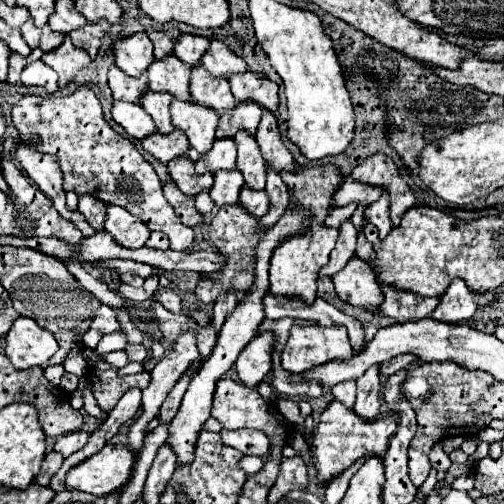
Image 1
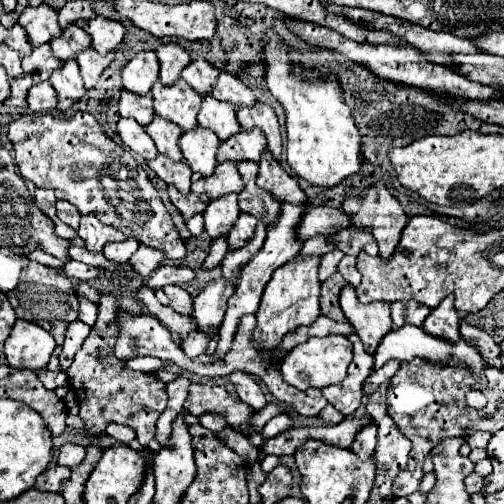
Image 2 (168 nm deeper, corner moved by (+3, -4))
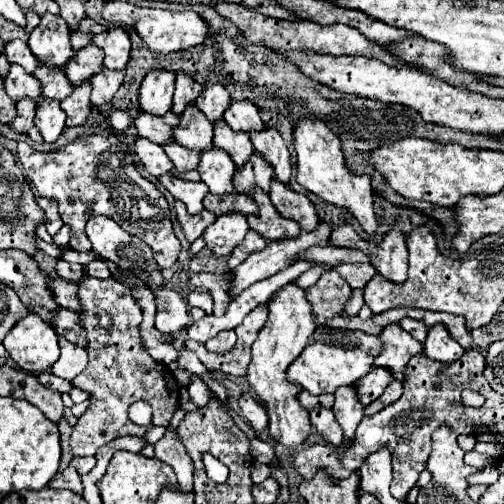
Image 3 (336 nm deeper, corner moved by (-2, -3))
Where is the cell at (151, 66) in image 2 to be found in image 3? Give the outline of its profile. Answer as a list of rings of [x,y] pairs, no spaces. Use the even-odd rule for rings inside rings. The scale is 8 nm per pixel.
[[[150,71],[140,87],[140,107],[150,115],[164,115],[172,109],[174,73]]]

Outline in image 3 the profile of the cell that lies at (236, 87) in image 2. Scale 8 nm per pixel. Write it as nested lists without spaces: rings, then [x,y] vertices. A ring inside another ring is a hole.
[[[232,103],[228,107],[228,111],[224,113],[224,119],[234,131],[250,133],[250,131],[262,131],[264,129],[260,113],[252,103]]]

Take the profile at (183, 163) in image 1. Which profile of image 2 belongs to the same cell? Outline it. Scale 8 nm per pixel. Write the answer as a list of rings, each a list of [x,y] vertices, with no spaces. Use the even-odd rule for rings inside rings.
[[[169,186],[169,198],[171,198],[173,206],[183,214],[185,220],[189,220],[197,212],[203,212],[207,202],[209,202],[209,198],[203,196],[203,194],[199,194],[199,196],[195,196],[193,192],[181,194],[175,186]]]

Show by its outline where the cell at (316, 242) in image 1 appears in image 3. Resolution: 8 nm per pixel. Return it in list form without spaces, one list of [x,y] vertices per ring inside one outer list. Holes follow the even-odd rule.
[[[286,285],[282,287],[274,299],[268,303],[268,321],[258,333],[258,341],[252,345],[252,363],[248,367],[246,379],[260,403],[264,405],[268,413],[268,431],[272,441],[296,449],[302,445],[308,435],[310,435],[310,413],[298,403],[298,393],[300,387],[292,385],[286,379],[286,369],[288,365],[302,353],[302,349],[308,345],[310,335],[316,331],[312,307],[306,301],[306,293],[300,291],[296,285]]]

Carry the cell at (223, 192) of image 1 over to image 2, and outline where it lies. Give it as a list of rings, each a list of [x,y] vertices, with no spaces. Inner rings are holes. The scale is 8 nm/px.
[[[227,194],[227,196],[211,200],[203,216],[205,216],[205,230],[209,232],[211,238],[227,234],[239,216],[237,194]]]

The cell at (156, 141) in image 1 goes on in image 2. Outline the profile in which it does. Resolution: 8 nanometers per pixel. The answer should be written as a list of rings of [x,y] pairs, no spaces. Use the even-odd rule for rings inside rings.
[[[157,154],[153,160],[147,162],[147,166],[167,184],[175,184],[183,194],[189,192],[191,186],[191,166],[187,164],[187,160],[171,160],[169,156],[161,156]]]

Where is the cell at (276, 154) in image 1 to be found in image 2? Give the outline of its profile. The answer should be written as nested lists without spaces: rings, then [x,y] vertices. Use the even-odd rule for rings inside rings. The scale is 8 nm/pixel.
[[[263,150],[263,156],[259,160],[257,184],[261,188],[265,188],[267,192],[271,192],[277,200],[287,200],[287,202],[293,202],[293,204],[307,200],[307,196],[299,188],[297,180],[289,172],[283,170],[283,166],[271,156],[269,150]]]

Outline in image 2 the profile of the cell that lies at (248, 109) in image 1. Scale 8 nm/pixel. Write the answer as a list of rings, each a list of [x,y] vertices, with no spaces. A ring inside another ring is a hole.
[[[259,128],[241,130],[239,134],[221,142],[221,146],[217,150],[217,162],[225,162],[225,160],[259,162],[263,148],[267,148],[267,140]]]

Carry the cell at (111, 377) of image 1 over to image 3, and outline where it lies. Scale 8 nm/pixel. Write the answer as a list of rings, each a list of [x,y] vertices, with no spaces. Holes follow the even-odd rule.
[[[86,277],[78,283],[78,301],[80,301],[80,325],[86,329],[86,339],[88,339],[88,365],[86,369],[72,379],[72,385],[88,391],[92,395],[92,405],[90,409],[78,419],[76,425],[72,427],[72,435],[70,435],[70,451],[74,457],[84,457],[84,455],[94,455],[102,445],[106,445],[108,441],[116,439],[116,437],[124,437],[124,435],[146,435],[148,427],[140,427],[134,425],[128,419],[128,407],[134,401],[148,401],[152,407],[152,423],[154,425],[168,425],[170,417],[174,415],[174,411],[178,409],[178,391],[180,387],[176,387],[170,369],[166,371],[164,365],[156,363],[144,349],[142,349],[142,339],[140,339],[140,321],[142,321],[142,311],[138,307],[138,303],[134,301],[130,287],[122,285],[118,279],[110,277],[110,279],[92,279]]]

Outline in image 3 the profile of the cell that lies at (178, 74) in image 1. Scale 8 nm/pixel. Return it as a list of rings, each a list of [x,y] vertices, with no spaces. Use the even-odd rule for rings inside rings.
[[[190,105],[182,115],[180,115],[180,125],[174,129],[176,141],[190,149],[190,151],[208,151],[212,149],[212,123],[200,115],[196,105]]]

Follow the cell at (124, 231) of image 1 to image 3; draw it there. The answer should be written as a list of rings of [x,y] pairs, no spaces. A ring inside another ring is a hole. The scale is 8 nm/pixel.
[[[92,261],[84,267],[84,271],[86,271],[86,275],[96,277],[96,279],[108,279],[110,277],[110,271],[108,271],[104,261]]]

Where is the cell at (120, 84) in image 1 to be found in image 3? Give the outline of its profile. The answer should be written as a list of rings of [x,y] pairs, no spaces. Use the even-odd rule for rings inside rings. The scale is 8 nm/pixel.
[[[140,111],[140,115],[136,117],[138,137],[144,137],[158,145],[166,145],[166,143],[174,141],[174,135],[172,135],[174,127],[178,127],[178,117],[172,113],[168,113],[164,117],[156,117],[156,115],[144,115]]]

